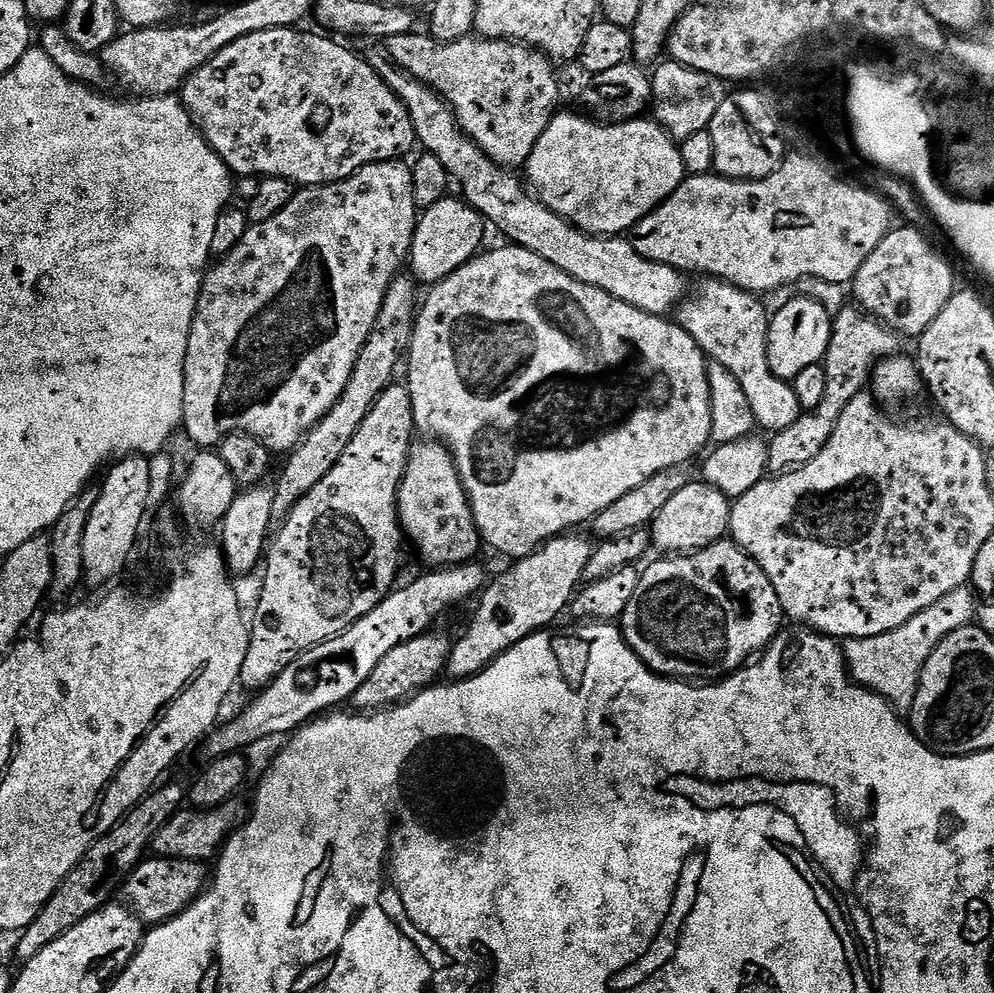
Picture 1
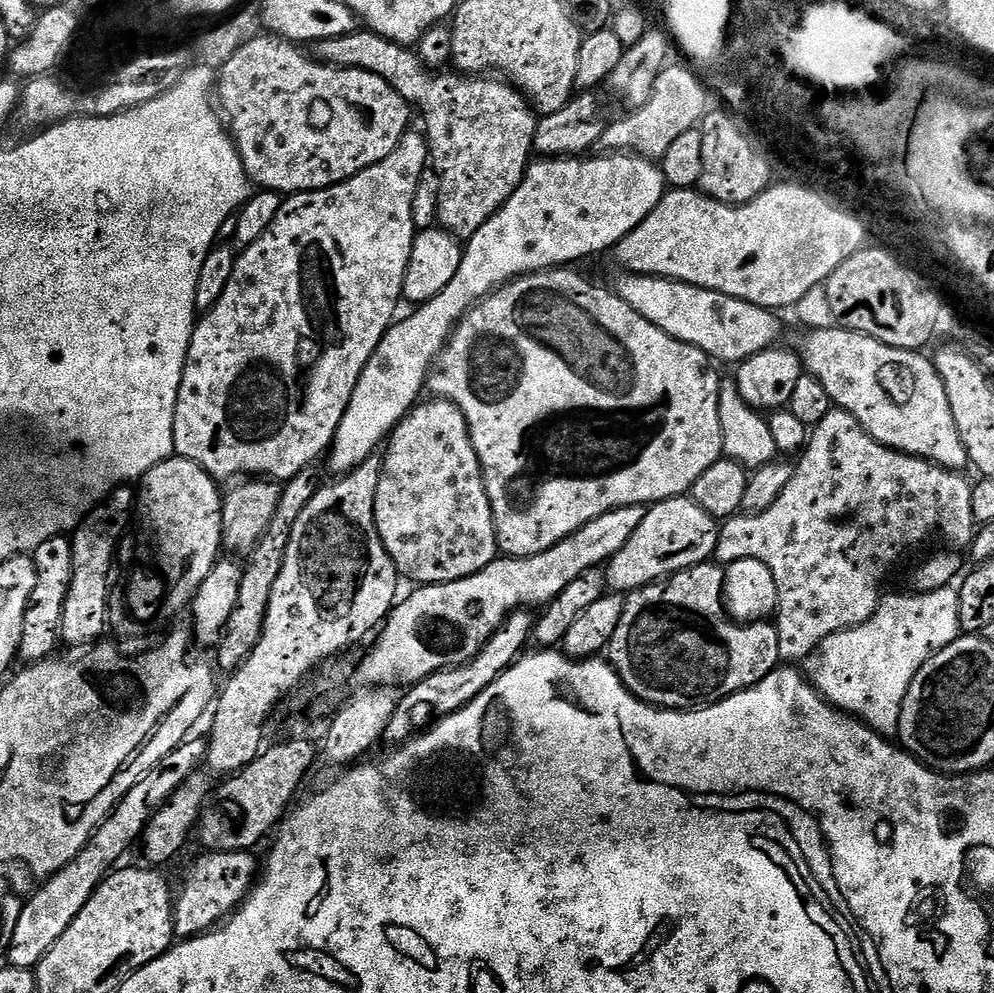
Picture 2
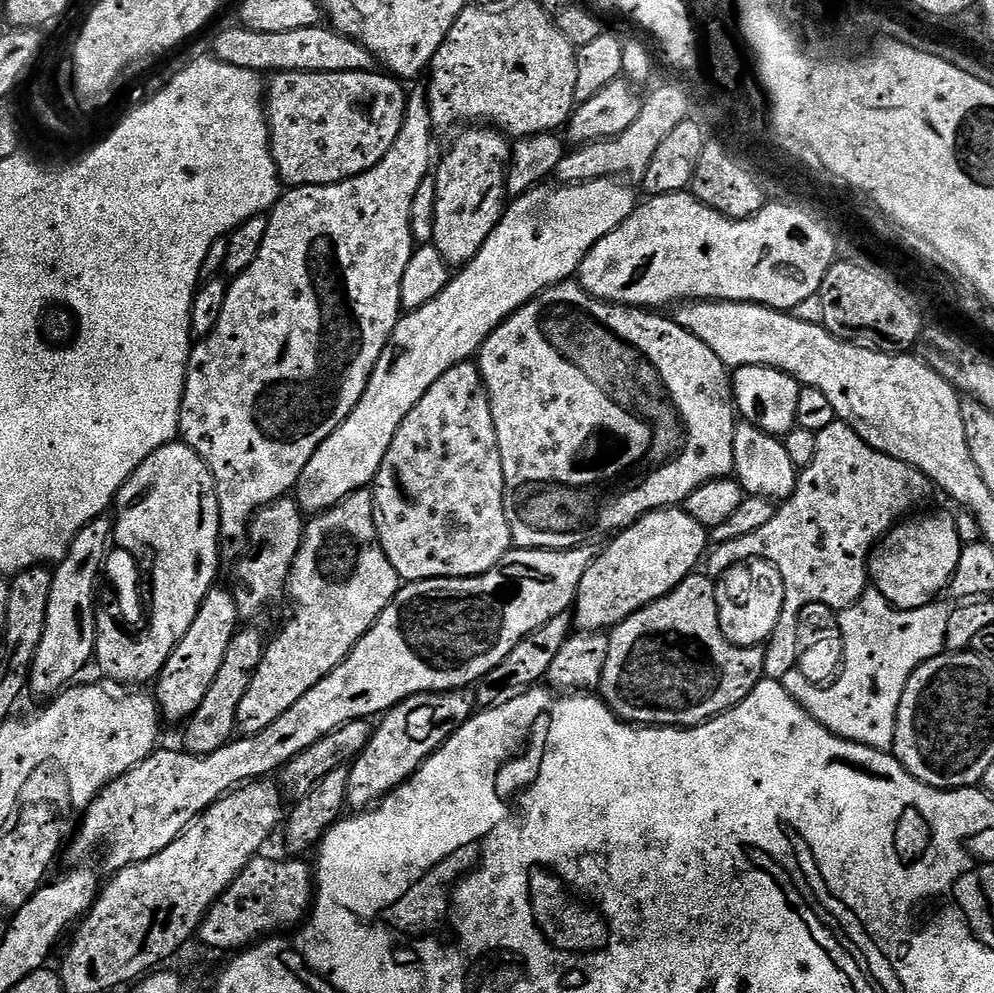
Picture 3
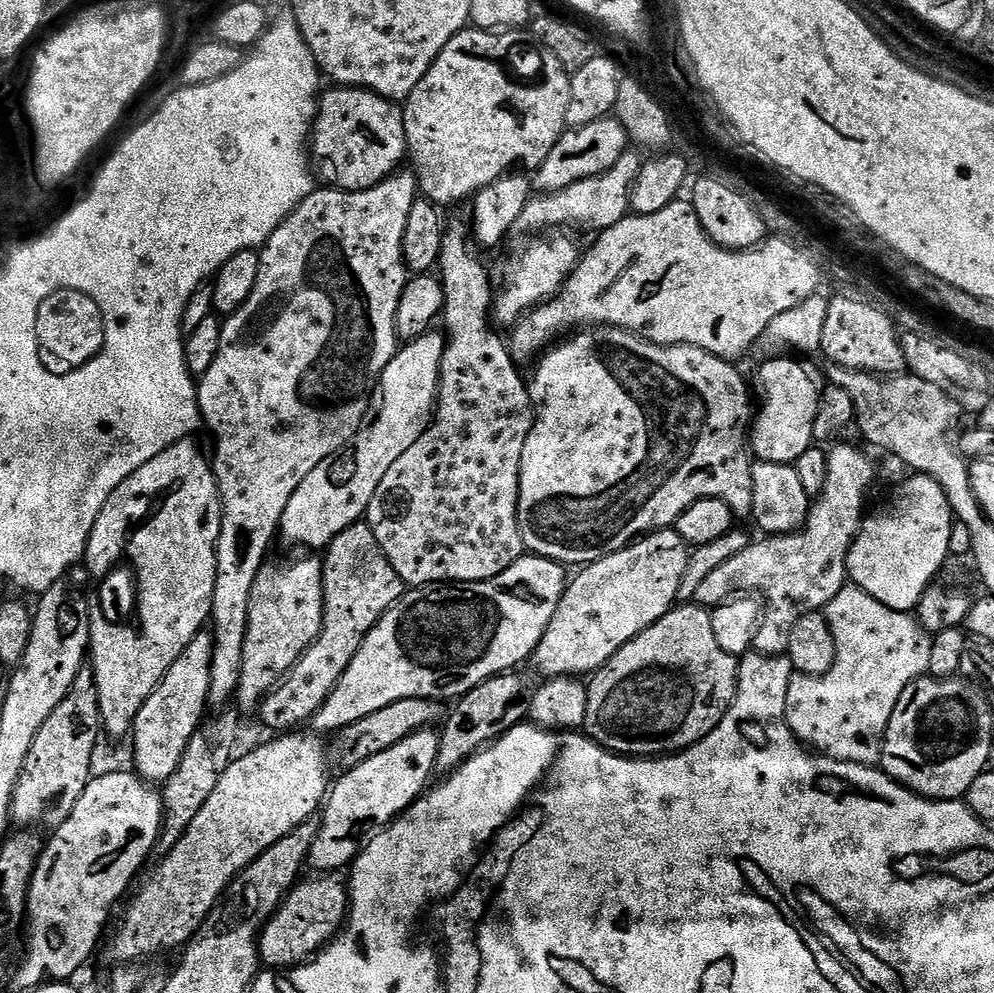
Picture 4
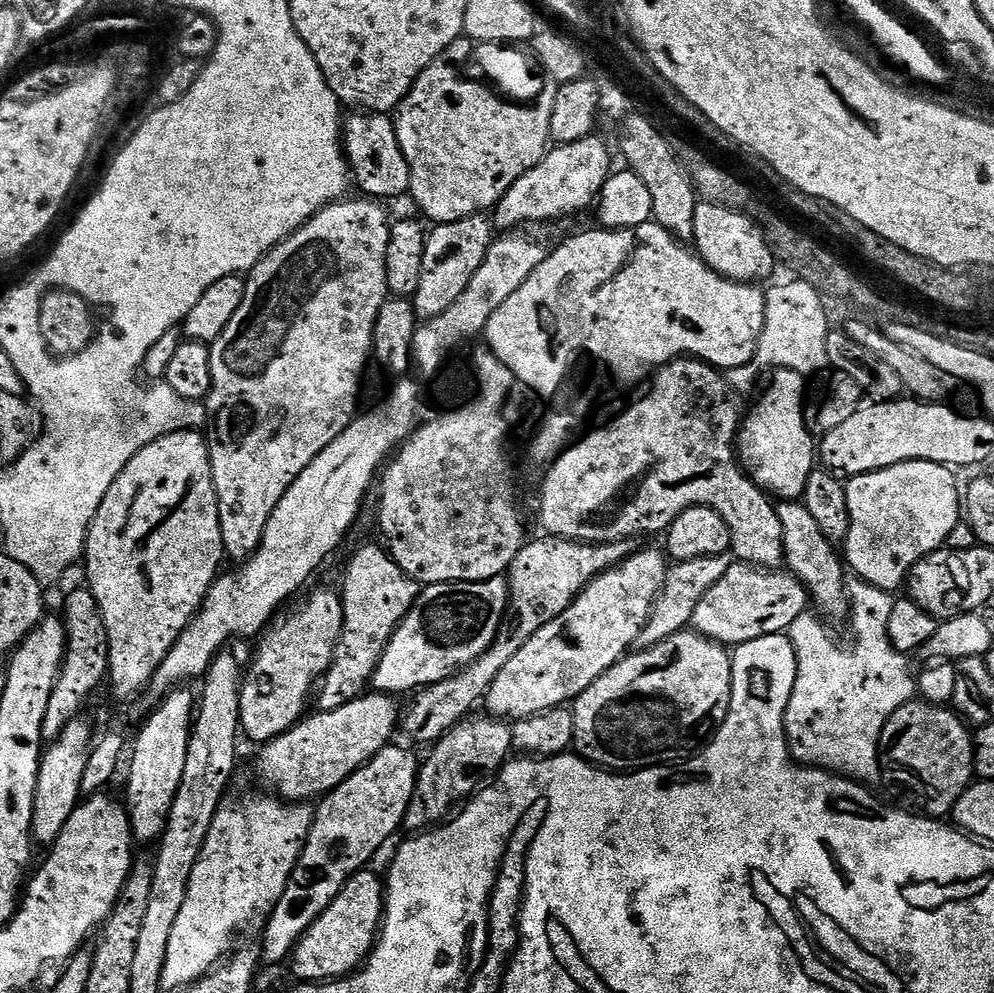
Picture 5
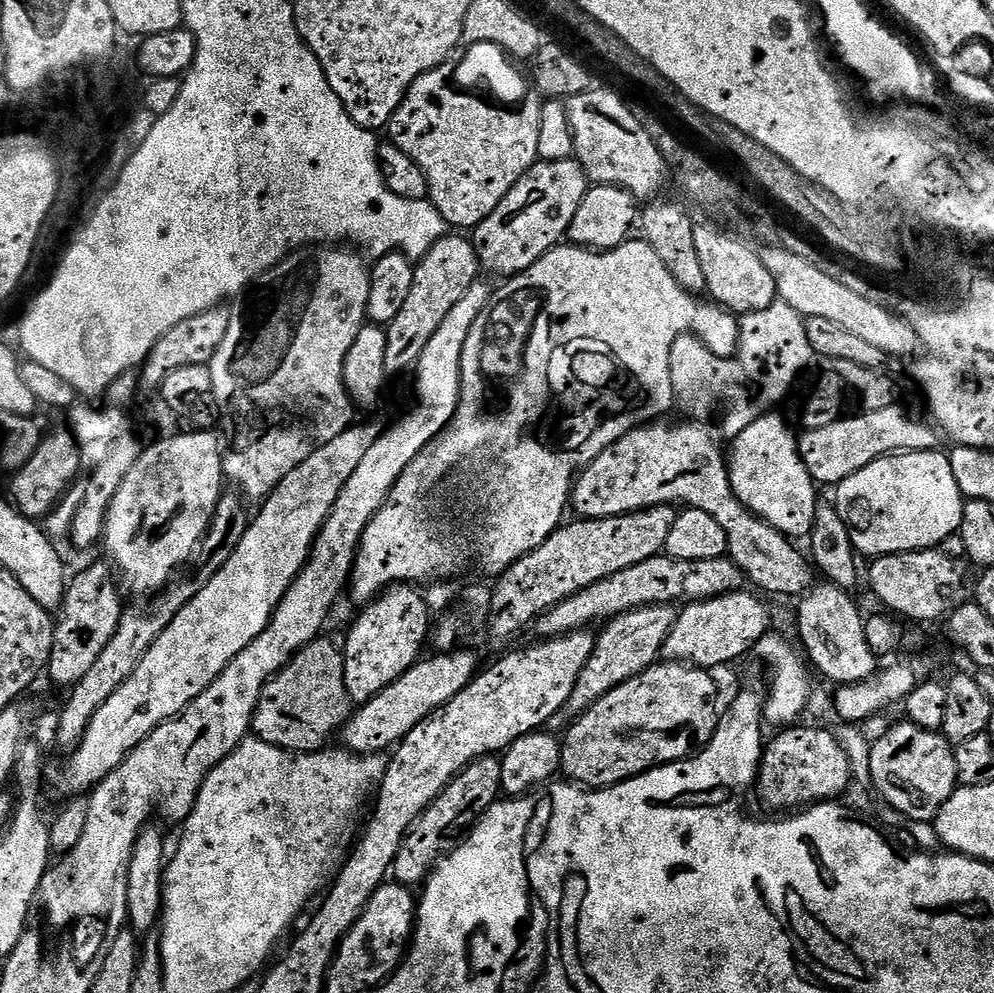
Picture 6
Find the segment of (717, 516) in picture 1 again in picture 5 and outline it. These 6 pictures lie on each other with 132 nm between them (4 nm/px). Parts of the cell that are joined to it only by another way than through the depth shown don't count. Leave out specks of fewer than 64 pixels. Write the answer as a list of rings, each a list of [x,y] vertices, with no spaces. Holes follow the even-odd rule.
[[[652,548],[645,552],[633,552],[632,556],[622,561],[618,567],[611,568],[590,581],[574,603],[566,606],[566,610],[562,610],[562,614],[554,618],[554,622],[546,622],[546,626],[542,626],[542,630],[538,630],[538,634],[534,634],[534,638],[530,638],[530,642],[526,642],[526,646],[522,646],[522,650],[518,650],[518,654],[510,658],[510,662],[506,662],[502,674],[494,678],[492,689],[486,697],[486,705],[488,704],[492,711],[489,713],[505,722],[515,722],[528,716],[537,716],[551,708],[567,705],[578,699],[598,677],[606,674],[610,666],[629,655],[638,634],[642,632],[652,613],[652,603],[658,598],[670,567],[665,553],[660,552],[655,552]]]

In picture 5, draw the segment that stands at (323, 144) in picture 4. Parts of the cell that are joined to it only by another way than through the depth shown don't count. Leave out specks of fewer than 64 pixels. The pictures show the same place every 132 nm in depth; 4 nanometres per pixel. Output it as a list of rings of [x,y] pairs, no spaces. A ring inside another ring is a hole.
[[[369,112],[352,114],[342,124],[344,155],[348,158],[351,179],[361,188],[363,195],[380,202],[389,202],[395,196],[410,189],[410,166],[398,146],[398,134],[393,117],[388,114]]]

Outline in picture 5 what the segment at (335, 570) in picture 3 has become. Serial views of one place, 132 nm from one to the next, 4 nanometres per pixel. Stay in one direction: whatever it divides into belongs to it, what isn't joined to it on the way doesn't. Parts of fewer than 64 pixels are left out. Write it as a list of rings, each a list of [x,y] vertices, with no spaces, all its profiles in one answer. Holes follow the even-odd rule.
[[[377,544],[358,549],[348,560],[344,588],[340,592],[340,601],[344,603],[344,629],[332,655],[332,665],[314,696],[315,707],[321,712],[338,710],[338,706],[346,706],[346,702],[365,695],[396,627],[406,618],[422,591],[421,585],[411,580]]]

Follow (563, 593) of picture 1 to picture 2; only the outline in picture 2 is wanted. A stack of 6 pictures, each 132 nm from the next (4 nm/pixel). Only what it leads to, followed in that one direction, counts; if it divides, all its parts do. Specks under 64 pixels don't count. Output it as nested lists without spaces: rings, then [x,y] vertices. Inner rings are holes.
[[[531,611],[511,612],[505,618],[504,625],[494,633],[490,642],[486,642],[484,649],[469,664],[459,664],[456,668],[435,672],[417,684],[411,685],[400,697],[398,710],[394,712],[394,718],[390,718],[390,726],[386,726],[384,740],[388,742],[410,740],[425,731],[437,717],[443,718],[454,714],[465,708],[471,700],[478,698],[478,694],[482,694],[486,686],[493,684],[503,672],[512,667],[521,653],[529,647],[528,640],[530,644],[534,636],[534,616],[528,612]]]

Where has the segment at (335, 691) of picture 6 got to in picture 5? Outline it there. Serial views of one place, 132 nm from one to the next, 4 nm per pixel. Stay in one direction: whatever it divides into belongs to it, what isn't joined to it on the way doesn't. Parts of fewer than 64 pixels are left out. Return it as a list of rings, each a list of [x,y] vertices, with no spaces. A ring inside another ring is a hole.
[[[316,588],[293,612],[286,612],[281,624],[273,623],[259,637],[260,645],[252,656],[252,665],[249,668],[247,665],[242,676],[240,730],[256,746],[286,734],[304,719],[314,689],[332,665],[332,655],[344,629],[344,603],[337,589]]]

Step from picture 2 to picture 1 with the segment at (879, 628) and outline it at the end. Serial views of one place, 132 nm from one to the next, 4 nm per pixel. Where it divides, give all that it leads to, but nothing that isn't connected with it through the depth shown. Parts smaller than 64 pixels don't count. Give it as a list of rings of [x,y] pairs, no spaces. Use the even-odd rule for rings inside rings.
[[[971,587],[955,588],[943,598],[938,598],[934,606],[926,606],[910,622],[902,622],[898,630],[878,634],[874,638],[854,638],[844,640],[844,662],[848,666],[848,675],[864,688],[886,698],[897,713],[911,713],[914,698],[918,694],[920,675],[934,650],[954,630],[969,627],[976,619],[978,596]]]

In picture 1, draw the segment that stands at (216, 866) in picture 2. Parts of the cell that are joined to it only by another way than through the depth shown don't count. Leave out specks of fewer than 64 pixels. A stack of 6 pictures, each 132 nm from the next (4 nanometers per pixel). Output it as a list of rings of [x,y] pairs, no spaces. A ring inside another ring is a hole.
[[[153,855],[141,860],[122,885],[122,896],[127,907],[135,912],[145,925],[164,924],[179,916],[197,896],[205,891],[210,880],[203,863],[198,860],[171,860],[168,856]],[[152,859],[152,860],[151,860]],[[128,899],[128,900],[127,900]]]

